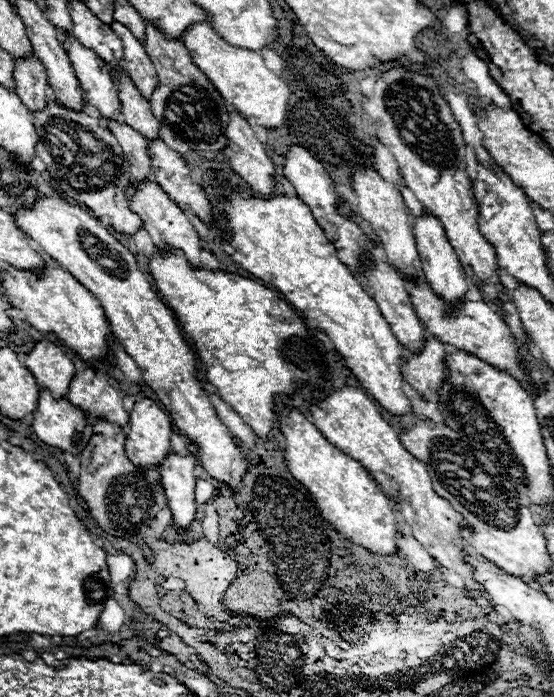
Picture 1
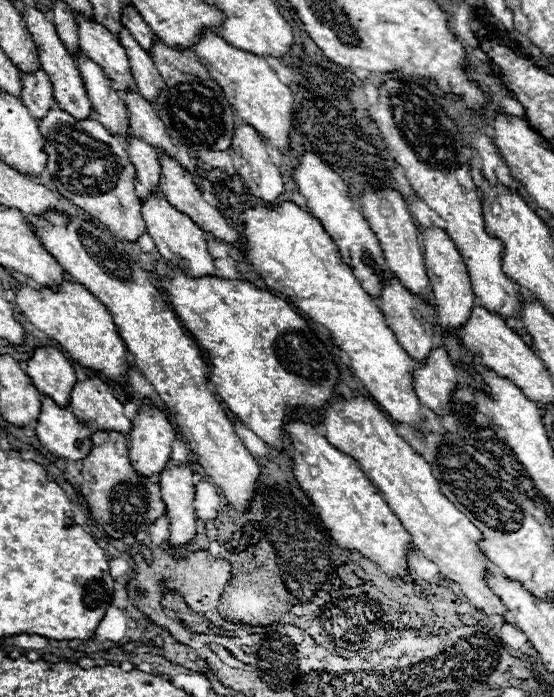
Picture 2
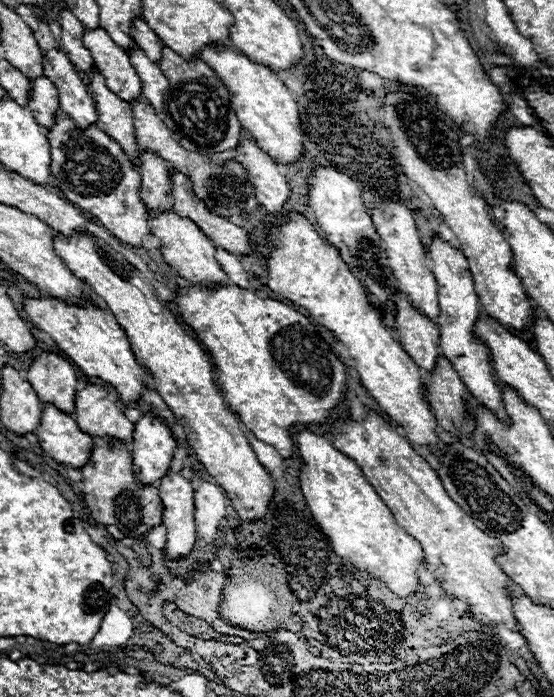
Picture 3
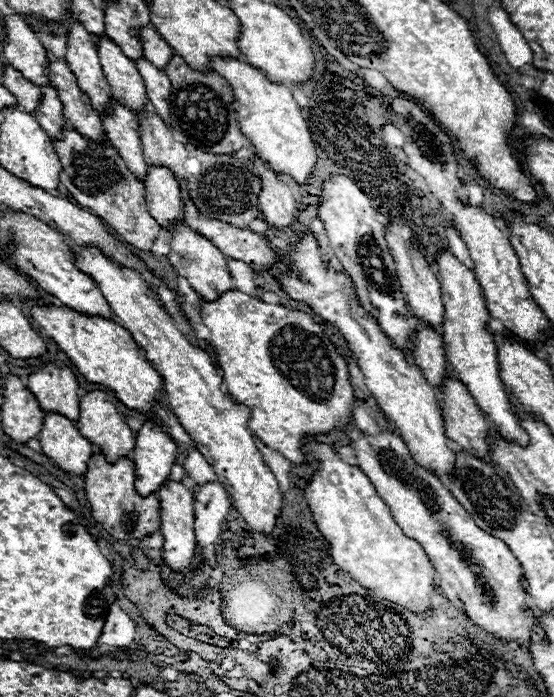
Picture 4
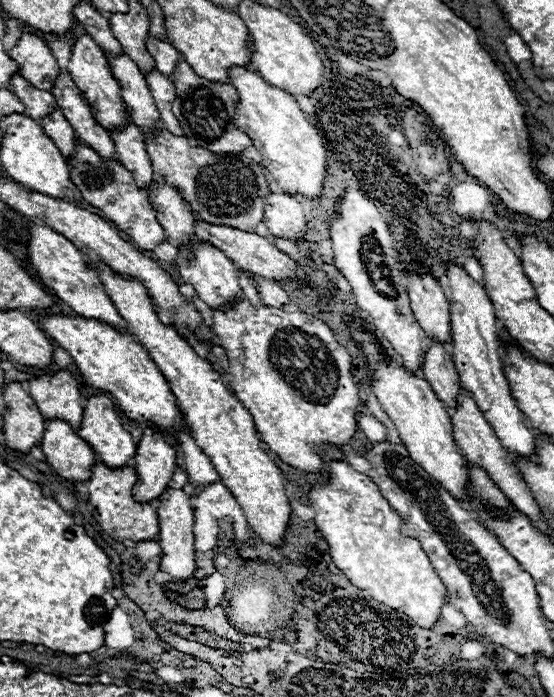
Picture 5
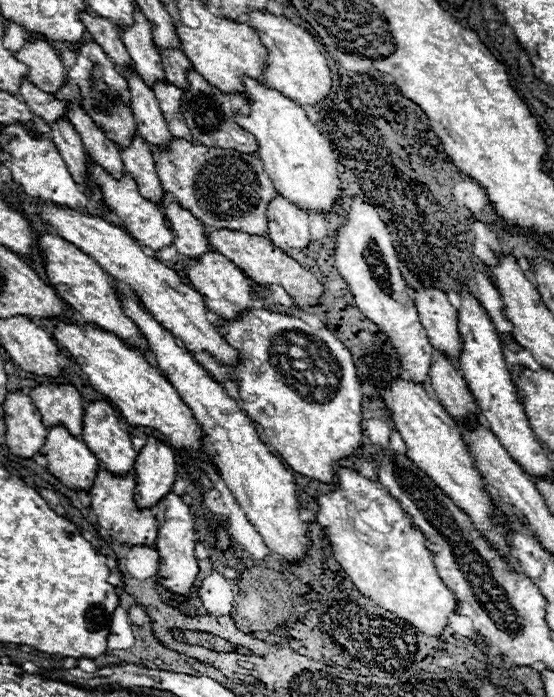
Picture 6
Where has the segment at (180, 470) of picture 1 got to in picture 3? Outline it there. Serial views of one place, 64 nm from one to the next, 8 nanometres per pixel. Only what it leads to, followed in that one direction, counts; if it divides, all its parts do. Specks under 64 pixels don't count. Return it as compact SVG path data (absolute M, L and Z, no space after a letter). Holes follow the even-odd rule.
M168 470L158 490L164 504L162 522L168 530L166 556L170 560L176 560L180 556L186 556L196 542L194 488L188 478Z

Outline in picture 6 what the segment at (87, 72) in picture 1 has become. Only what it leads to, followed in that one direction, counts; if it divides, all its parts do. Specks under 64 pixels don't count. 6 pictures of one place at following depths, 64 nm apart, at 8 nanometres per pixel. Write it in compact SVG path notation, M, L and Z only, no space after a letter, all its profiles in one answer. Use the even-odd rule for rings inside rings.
M134 134L132 144L128 148L120 148L120 156L122 156L124 170L136 180L140 194L144 198L152 200L154 204L158 204L164 190L162 190L162 184L158 180L156 164L154 164L148 142L142 136Z

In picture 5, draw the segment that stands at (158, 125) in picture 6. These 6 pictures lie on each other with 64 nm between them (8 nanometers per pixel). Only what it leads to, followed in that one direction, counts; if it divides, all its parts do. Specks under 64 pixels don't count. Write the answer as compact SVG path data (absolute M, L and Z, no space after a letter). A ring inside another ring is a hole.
M106 54L106 58L110 64L112 76L120 84L120 96L124 96L124 106L128 114L144 132L150 132L152 128L158 126L160 114L142 72L126 54L124 56Z

